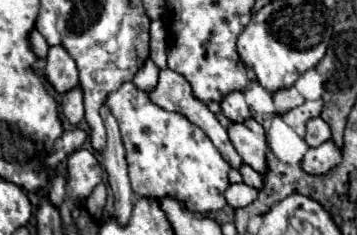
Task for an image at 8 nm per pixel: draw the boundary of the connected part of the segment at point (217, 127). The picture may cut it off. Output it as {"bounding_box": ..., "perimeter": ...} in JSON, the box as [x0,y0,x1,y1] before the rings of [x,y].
{"bounding_box":[150,69,242,169],"perimeter":[[[166,69],[166,71],[160,71],[160,79],[158,79],[158,87],[150,93],[150,99],[156,103],[156,105],[160,105],[162,109],[166,109],[166,111],[176,111],[176,113],[182,113],[184,117],[188,117],[194,125],[198,125],[210,139],[212,139],[212,143],[216,145],[216,149],[220,151],[220,155],[234,167],[234,169],[240,169],[240,165],[242,165],[242,159],[240,159],[240,155],[236,153],[236,149],[234,149],[234,145],[230,143],[230,139],[228,139],[228,133],[226,133],[226,129],[220,125],[220,121],[216,119],[216,115],[200,101],[200,99],[196,99],[194,97],[194,93],[192,93],[192,87],[190,87],[190,83],[180,75],[180,73],[176,73],[176,71],[170,71],[170,69]]]}

